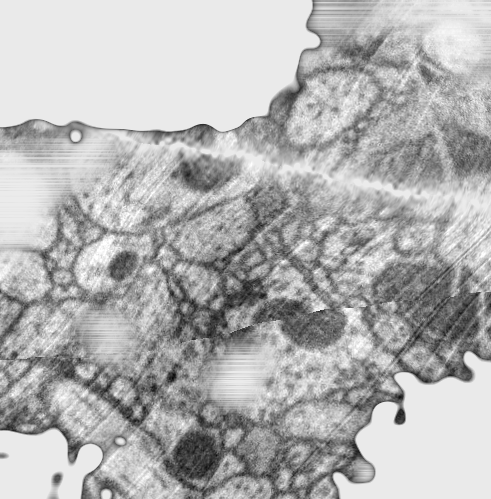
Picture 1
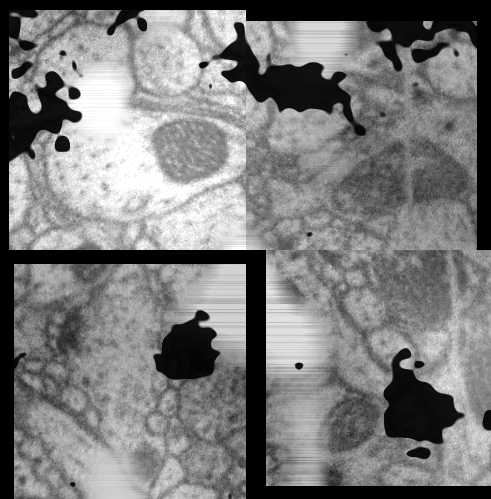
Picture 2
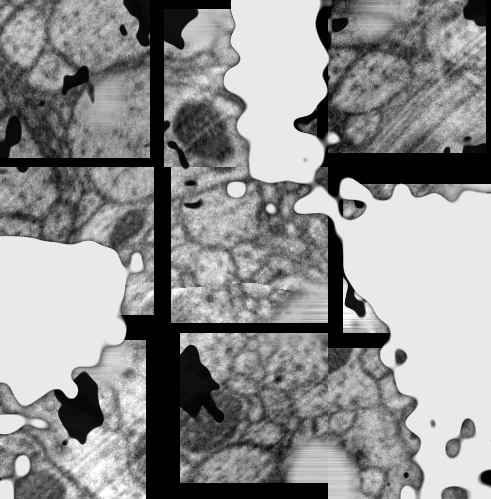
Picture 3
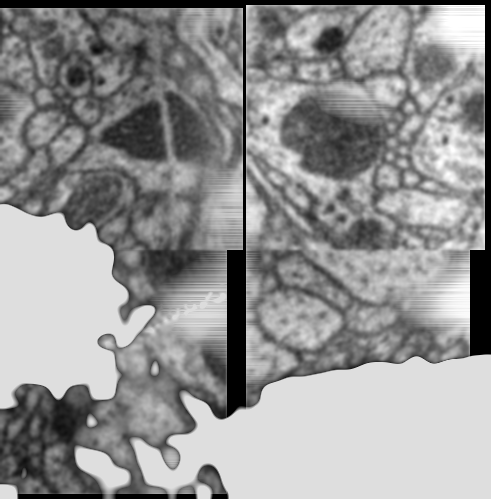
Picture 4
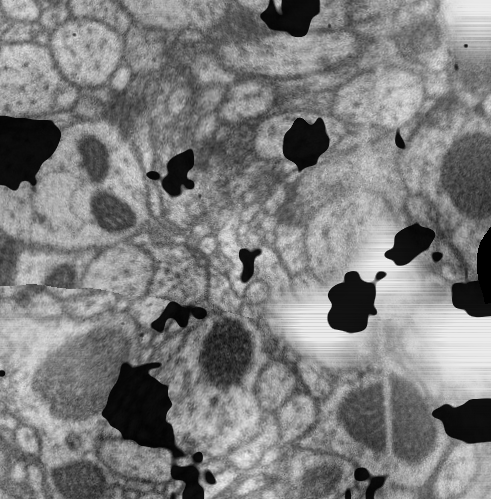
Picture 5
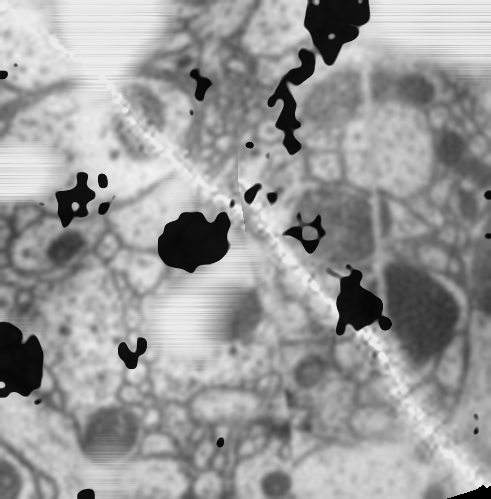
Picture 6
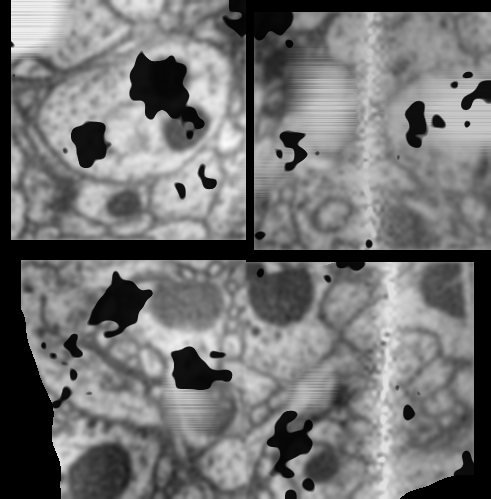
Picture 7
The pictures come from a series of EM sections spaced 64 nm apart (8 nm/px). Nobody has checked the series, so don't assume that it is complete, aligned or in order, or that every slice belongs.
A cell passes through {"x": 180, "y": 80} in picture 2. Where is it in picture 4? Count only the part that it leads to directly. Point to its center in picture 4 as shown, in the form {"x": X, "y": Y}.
{"x": 303, "y": 322}

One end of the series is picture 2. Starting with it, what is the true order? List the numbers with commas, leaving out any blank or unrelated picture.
2, 1, 6, 3, 7, 5, 4

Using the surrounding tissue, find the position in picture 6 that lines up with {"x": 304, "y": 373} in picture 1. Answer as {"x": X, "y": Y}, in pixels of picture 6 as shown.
{"x": 221, "y": 363}

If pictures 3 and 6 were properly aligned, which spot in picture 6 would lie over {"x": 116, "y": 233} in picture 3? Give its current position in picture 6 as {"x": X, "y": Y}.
{"x": 58, "y": 246}

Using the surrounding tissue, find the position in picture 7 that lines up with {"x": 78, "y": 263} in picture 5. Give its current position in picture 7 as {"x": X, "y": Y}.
{"x": 144, "y": 186}

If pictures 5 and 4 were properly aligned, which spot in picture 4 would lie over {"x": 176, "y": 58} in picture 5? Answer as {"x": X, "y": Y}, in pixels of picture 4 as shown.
{"x": 406, "y": 324}

